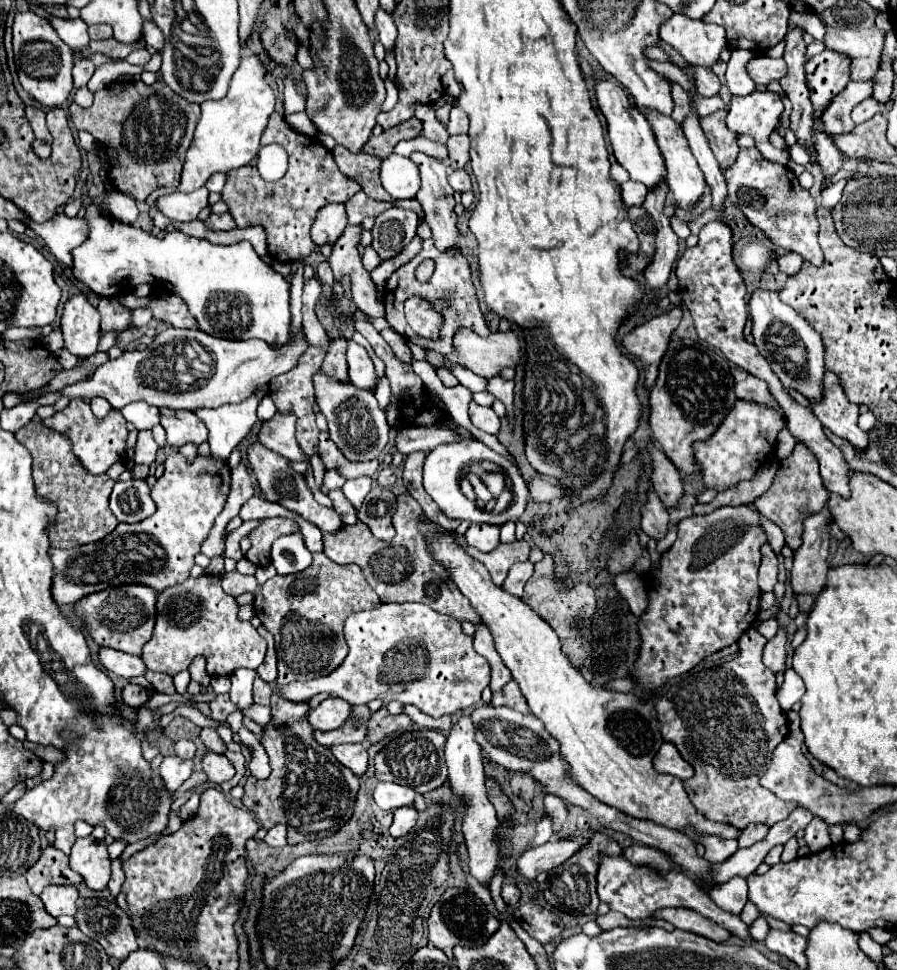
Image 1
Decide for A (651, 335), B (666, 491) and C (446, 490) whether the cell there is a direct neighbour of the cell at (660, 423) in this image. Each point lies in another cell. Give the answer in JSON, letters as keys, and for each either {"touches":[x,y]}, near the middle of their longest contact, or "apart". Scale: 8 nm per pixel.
{"A":{"touches":[661,360]},"B":{"touches":[668,457]},"C":"apart"}

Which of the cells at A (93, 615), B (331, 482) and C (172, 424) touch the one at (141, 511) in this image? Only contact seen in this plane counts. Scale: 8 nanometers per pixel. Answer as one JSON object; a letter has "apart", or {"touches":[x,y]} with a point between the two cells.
{"A":"apart","B":"apart","C":"apart"}

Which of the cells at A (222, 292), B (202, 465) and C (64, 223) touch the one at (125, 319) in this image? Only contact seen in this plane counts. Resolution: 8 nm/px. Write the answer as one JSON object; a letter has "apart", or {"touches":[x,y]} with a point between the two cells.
{"A":{"touches":[109,297]},"B":"apart","C":"apart"}

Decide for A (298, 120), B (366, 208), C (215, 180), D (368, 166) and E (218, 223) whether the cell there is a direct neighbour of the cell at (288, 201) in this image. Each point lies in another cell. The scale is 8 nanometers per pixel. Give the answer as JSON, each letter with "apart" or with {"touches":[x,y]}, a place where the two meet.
{"A":{"touches":[297,129]},"B":{"touches":[353,195]},"C":{"touches":[224,184]},"D":{"touches":[343,172]},"E":{"touches":[232,217]}}

